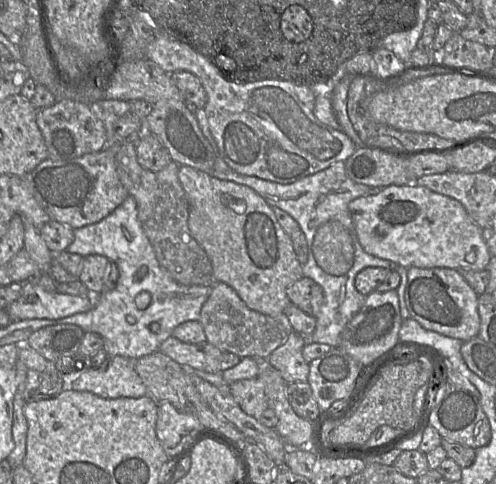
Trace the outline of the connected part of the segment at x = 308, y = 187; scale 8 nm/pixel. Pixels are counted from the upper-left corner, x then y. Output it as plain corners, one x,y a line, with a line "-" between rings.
217,156
211,175
252,188
269,206
280,208
299,224
308,246
308,259
302,265
303,276
318,283
324,292
324,302
317,316
314,316
315,330
305,338
307,341
328,344
331,347
339,346
344,328
361,309
366,298
355,287
356,275
366,267
382,267
396,271
396,267
400,266
390,260
368,254
358,240
348,205
356,198
369,195
371,187
350,179
346,173
345,161
335,162
328,168
295,182
281,184
239,174

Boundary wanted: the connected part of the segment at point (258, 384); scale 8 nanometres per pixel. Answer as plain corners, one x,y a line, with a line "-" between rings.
258,377
238,380
229,386
226,385
226,389
240,408
257,420
268,408
264,384

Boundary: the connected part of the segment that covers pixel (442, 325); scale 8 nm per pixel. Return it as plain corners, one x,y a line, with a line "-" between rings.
407,268
406,306
411,317
427,330
462,341
469,341
478,336
480,331
478,296
456,269

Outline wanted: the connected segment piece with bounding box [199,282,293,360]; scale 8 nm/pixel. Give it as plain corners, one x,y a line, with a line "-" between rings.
216,282
212,286
211,293
201,308
199,322
203,327
206,341
222,352
257,360
266,360
275,349
286,342
293,331
284,313
268,316
251,310
235,290
224,282

